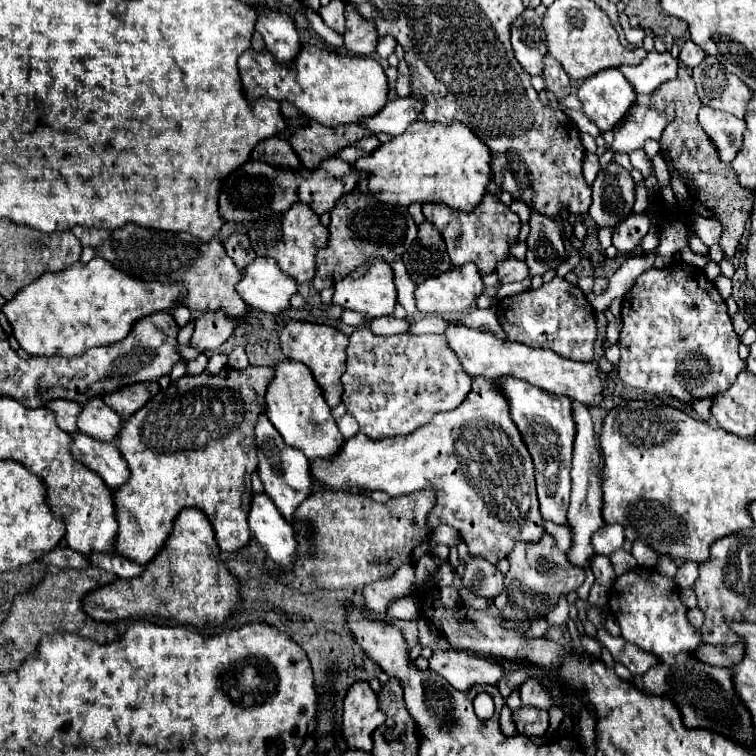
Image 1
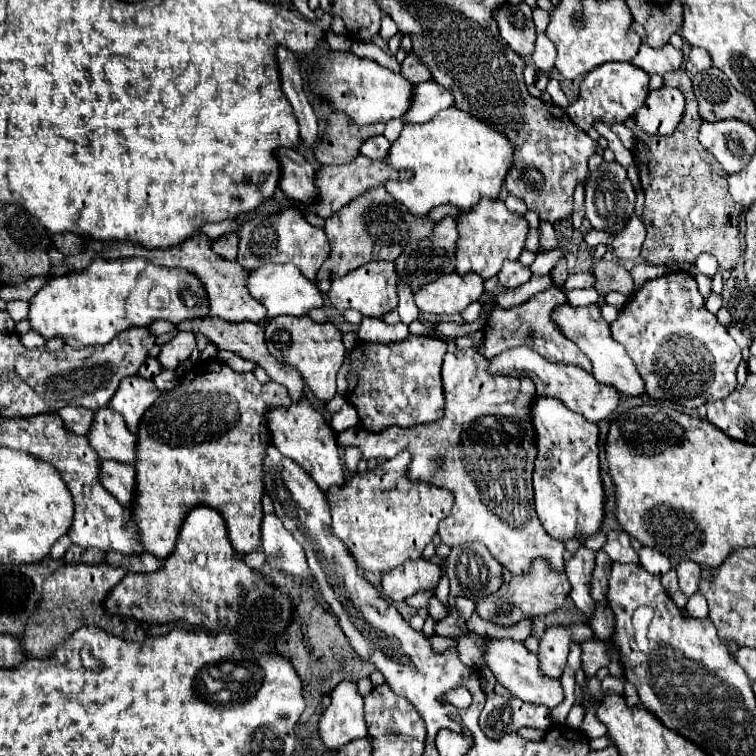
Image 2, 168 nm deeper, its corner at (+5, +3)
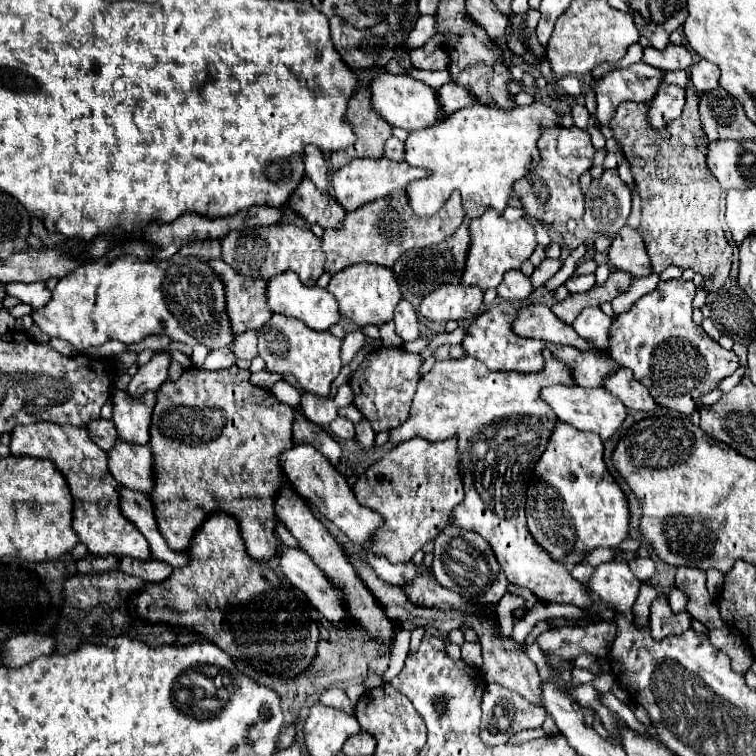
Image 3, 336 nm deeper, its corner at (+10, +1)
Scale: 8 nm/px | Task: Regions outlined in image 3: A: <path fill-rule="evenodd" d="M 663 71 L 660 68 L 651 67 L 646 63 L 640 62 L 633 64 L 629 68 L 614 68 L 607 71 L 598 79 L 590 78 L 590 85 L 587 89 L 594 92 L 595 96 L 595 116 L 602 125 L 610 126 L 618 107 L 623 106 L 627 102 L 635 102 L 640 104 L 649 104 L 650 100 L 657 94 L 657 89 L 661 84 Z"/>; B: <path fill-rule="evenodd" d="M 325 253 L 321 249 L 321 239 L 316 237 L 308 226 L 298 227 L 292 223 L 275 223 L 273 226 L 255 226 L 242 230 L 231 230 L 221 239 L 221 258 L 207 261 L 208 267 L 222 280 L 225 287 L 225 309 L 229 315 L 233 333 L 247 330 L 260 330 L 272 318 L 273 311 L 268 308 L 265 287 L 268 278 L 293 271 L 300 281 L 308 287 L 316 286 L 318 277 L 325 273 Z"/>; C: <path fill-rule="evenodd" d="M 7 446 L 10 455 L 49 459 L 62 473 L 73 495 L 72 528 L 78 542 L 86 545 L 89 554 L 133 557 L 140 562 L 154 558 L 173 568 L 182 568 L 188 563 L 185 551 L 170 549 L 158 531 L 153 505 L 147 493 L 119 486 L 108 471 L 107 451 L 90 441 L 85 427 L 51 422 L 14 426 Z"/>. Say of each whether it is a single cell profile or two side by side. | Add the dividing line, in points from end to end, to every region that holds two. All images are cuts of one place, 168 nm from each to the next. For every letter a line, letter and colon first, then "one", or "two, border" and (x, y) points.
A: one
B: two, border (220, 258), (240, 274), (255, 277), (261, 276), (266, 280)
C: two, border (119, 486), (118, 503), (120, 511), (144, 537), (152, 557)

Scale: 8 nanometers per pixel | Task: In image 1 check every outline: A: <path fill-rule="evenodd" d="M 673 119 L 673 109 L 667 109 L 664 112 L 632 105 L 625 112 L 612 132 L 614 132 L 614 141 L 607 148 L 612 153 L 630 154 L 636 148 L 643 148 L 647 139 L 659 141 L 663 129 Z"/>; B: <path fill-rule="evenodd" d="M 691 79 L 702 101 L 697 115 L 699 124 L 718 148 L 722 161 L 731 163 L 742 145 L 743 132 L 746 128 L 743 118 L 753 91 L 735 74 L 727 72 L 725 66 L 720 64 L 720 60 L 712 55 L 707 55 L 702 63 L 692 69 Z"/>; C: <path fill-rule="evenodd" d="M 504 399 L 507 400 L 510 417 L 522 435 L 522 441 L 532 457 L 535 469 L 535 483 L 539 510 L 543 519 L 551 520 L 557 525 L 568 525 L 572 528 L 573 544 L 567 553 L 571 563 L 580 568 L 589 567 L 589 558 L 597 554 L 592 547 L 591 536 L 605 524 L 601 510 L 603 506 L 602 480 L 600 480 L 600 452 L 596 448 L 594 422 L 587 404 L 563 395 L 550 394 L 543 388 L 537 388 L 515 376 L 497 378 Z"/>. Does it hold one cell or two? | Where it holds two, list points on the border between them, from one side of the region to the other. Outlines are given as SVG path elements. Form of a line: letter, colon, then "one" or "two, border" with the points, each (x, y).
A: one
B: two, border (702, 105), (705, 104), (722, 109), (742, 119)
C: two, border (571, 399), (575, 434), (570, 461), (570, 499), (566, 511), (568, 524)

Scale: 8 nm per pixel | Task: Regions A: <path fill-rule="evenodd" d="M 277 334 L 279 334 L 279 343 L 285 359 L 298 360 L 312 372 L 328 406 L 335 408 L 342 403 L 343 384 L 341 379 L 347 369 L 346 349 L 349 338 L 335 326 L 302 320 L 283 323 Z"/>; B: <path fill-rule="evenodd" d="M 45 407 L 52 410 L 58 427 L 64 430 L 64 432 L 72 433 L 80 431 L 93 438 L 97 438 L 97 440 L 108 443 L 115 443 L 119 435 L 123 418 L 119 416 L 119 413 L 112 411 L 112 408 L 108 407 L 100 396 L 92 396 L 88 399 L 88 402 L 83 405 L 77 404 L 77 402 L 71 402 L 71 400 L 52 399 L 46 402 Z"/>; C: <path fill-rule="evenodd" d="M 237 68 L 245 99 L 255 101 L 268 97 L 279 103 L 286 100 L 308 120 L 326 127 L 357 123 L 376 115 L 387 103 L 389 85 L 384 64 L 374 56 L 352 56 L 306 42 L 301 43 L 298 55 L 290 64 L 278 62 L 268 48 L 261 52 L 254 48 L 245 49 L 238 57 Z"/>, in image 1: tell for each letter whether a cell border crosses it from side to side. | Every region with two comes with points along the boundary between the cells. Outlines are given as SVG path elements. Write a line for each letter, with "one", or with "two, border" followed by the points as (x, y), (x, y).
A: one
B: two, border (82, 405), (74, 420), (78, 430)
C: one

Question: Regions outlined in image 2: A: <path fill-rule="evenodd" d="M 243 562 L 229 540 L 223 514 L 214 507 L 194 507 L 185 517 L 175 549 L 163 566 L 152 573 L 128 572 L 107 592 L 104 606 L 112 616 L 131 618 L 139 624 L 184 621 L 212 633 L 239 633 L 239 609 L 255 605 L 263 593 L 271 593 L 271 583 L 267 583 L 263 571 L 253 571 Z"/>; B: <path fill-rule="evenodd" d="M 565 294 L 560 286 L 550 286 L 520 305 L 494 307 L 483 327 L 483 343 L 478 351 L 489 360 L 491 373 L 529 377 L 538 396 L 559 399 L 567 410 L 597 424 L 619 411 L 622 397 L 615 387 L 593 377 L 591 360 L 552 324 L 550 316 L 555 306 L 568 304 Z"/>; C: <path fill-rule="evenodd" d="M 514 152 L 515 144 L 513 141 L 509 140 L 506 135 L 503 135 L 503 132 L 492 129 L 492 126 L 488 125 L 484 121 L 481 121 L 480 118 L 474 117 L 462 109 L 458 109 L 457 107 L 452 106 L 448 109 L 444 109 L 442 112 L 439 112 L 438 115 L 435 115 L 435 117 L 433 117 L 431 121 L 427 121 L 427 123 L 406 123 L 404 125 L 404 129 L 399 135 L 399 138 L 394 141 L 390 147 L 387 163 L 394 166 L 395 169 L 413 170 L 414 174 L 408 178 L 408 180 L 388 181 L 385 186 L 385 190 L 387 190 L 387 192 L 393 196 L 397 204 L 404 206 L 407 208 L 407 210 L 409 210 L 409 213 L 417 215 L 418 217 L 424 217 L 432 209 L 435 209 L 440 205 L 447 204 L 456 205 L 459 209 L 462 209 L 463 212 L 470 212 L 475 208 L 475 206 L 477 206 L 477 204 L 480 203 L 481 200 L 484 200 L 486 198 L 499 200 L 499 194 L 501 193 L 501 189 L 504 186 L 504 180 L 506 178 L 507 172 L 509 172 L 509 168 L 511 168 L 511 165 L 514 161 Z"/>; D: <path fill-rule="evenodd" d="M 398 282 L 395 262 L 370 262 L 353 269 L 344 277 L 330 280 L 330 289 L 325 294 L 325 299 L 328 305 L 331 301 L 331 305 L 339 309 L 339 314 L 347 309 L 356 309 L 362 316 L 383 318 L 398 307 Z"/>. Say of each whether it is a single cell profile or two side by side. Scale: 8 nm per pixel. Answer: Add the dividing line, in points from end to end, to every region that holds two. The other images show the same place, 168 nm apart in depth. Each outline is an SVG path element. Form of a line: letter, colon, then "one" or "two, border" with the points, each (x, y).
A: one
B: two, border (489, 360), (509, 348), (523, 345), (536, 351), (552, 363), (572, 364), (591, 373)
C: one
D: one

